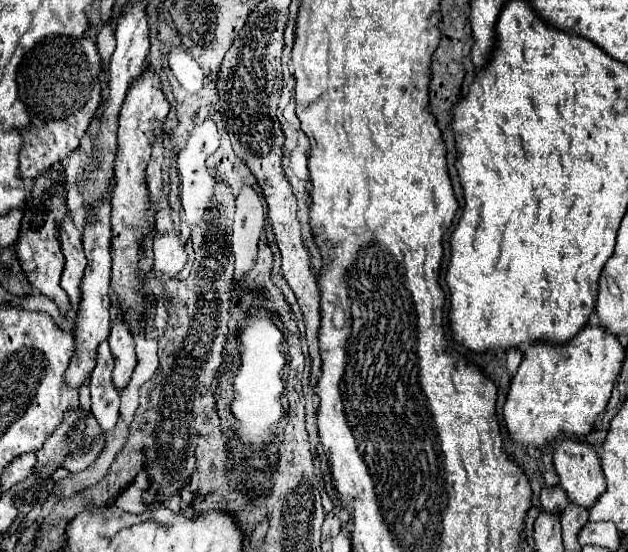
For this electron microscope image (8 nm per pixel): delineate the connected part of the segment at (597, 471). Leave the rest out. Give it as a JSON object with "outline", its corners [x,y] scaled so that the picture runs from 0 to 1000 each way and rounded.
{"outline":[[[892,799],[882,821],[882,846],[904,904],[930,922],[939,922],[965,889],[952,821],[936,803]]]}

